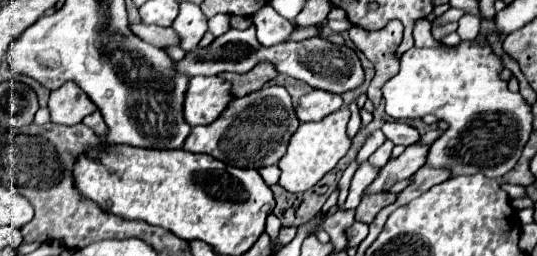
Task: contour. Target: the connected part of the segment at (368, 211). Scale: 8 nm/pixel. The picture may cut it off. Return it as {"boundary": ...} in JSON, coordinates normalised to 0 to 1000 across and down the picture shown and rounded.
{"boundary":[[[702,750],[702,758],[680,758],[672,766],[672,797],[661,813],[661,859],[676,875],[691,875],[709,813],[732,797],[739,781],[739,758],[732,750]]]}

